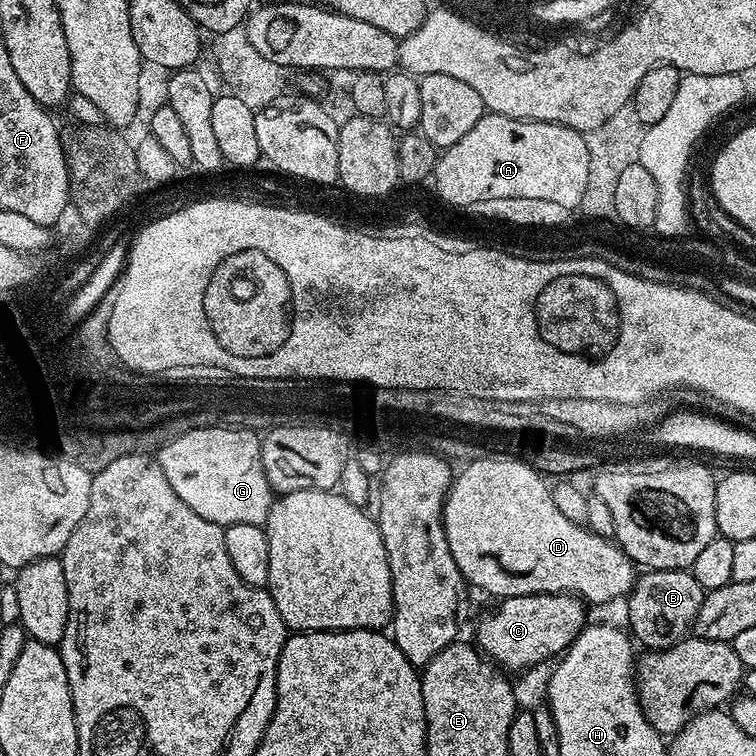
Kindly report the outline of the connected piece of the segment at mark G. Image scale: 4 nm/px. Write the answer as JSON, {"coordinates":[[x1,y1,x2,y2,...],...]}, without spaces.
{"coordinates":[[188,428,182,432,158,453,162,474,174,486,174,494,206,522,263,525,272,509,274,489,262,466,261,437,250,428]]}

